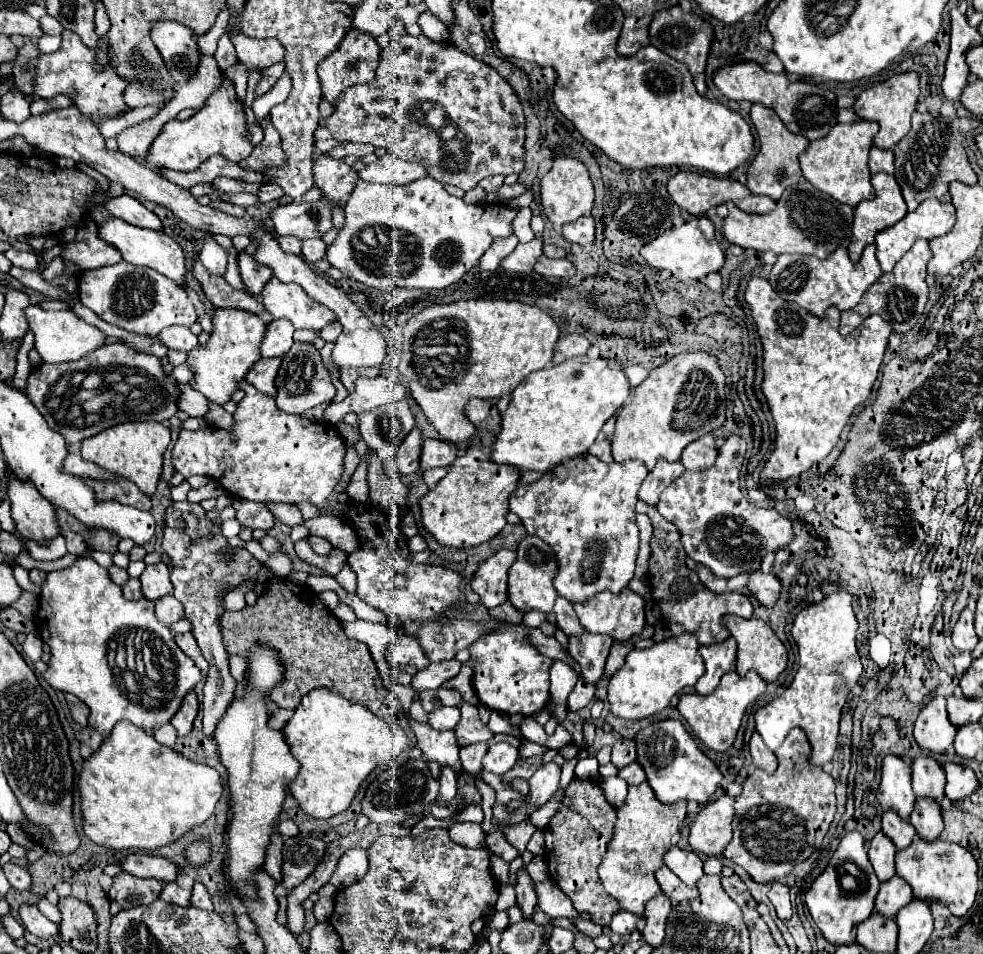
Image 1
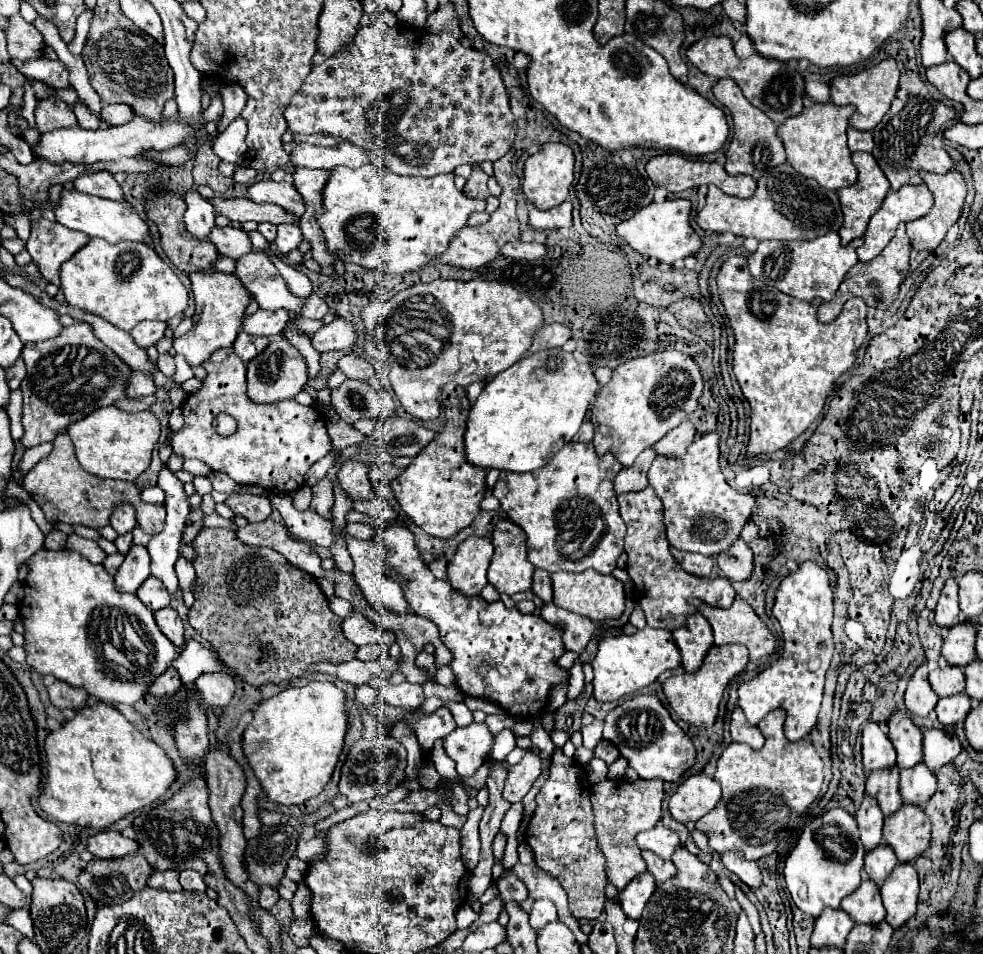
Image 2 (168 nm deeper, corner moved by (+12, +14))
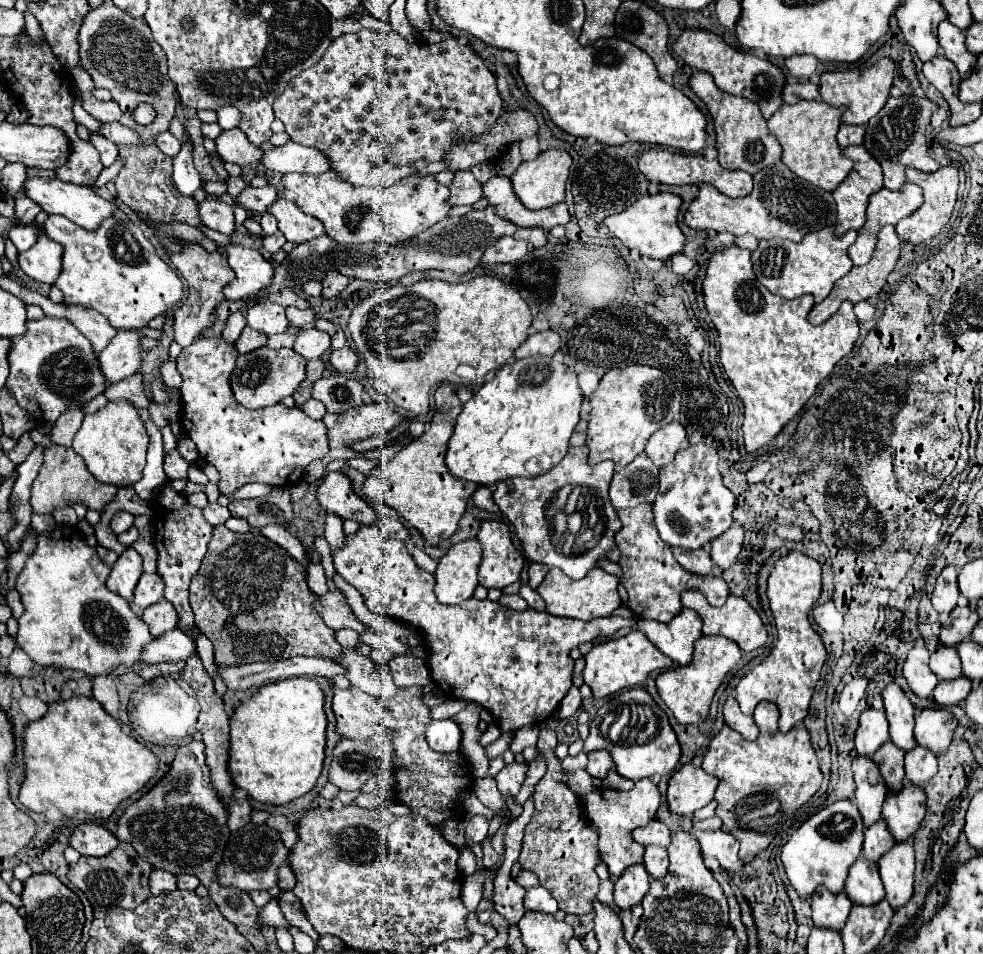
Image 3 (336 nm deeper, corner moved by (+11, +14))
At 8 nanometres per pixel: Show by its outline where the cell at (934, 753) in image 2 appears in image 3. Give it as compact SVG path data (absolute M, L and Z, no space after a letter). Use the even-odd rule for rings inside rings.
M929 706L919 712L915 718L915 740L917 744L931 748L935 754L949 748L957 720L951 708Z

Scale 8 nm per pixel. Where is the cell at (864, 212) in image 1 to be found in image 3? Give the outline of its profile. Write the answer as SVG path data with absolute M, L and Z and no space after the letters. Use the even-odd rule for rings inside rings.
M849 146L843 150L843 156L853 160L853 170L851 174L833 190L833 198L835 198L835 204L837 204L837 224L835 224L835 234L841 236L845 234L847 230L855 228L859 230L863 224L865 224L865 210L867 210L867 202L869 202L869 196L875 194L877 190L883 188L881 180L881 166L879 162L863 148L863 146Z

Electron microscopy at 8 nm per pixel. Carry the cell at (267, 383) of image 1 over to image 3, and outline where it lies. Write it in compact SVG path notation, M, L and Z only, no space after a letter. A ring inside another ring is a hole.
M245 326L243 332L241 332L241 336L239 336L239 340L235 342L235 348L237 348L237 352L245 354L245 352L255 350L255 348L261 348L265 344L267 344L267 336L265 334L261 334L261 332Z

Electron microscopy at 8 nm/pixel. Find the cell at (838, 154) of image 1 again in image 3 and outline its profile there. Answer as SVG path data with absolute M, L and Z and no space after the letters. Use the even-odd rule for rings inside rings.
M799 100L795 104L783 104L769 120L769 130L777 136L783 148L783 164L801 176L803 180L817 184L821 190L833 192L851 172L853 162L843 156L837 146L835 134L841 124L841 114L845 108L833 108L817 100Z

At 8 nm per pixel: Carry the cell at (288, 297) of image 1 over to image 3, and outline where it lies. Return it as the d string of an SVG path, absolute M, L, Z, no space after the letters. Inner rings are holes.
M231 244L229 264L235 272L235 278L225 284L223 294L229 300L241 300L255 296L261 288L269 286L273 276L273 266L253 248L243 248Z

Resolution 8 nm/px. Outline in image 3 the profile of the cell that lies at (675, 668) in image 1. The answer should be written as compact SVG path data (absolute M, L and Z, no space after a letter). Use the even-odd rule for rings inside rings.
M633 630L623 638L599 642L587 652L585 656L585 668L583 668L583 680L591 688L595 698L605 698L609 694L615 694L619 690L629 690L639 686L651 670L667 670L673 666L669 656L659 652L643 632Z

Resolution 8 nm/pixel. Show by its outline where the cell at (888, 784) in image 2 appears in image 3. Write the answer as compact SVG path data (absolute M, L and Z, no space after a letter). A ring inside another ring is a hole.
M887 740L875 754L873 760L881 770L881 776L885 780L885 784L889 786L889 790L897 790L903 786L903 778L905 778L905 770L903 770L903 756L905 752L901 748L897 748L891 740Z

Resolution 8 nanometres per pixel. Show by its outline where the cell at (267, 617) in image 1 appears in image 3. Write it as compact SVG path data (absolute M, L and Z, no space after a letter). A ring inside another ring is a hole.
M215 526L209 550L199 572L189 584L189 604L195 612L197 628L213 642L215 662L219 666L237 666L257 660L277 662L293 656L329 656L337 658L341 646L333 640L333 630L313 612L313 594L305 582L305 568L281 546L257 530L245 534L231 532L227 526Z

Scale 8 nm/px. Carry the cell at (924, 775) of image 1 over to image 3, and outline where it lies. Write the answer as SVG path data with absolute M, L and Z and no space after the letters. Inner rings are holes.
M891 682L891 684L885 686L883 702L885 702L887 720L889 720L889 726L891 726L889 728L891 740L899 748L909 752L917 744L915 736L913 736L915 706L909 702L909 698L905 696L905 692L901 690L901 686L897 682Z

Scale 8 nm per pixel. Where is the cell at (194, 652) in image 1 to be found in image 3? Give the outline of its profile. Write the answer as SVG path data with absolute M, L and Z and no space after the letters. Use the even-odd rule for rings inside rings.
M159 600L157 604L151 604L143 610L141 620L147 624L153 636L159 636L161 632L173 630L173 624L177 624L177 614L173 612L173 606L167 600Z

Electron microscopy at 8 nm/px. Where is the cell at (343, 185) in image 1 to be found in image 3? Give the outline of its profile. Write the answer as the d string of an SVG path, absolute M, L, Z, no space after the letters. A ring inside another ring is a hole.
M329 272L329 276L325 276L325 280L321 282L323 284L323 290L321 290L321 296L331 300L335 298L339 292L343 292L347 288L351 280L347 276L341 276L339 272Z

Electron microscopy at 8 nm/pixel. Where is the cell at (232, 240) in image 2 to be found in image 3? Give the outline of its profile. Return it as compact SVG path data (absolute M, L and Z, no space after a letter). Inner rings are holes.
M205 198L199 202L199 218L205 226L231 236L235 232L235 218L231 206L221 198Z

